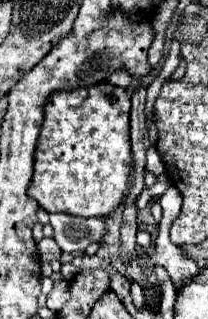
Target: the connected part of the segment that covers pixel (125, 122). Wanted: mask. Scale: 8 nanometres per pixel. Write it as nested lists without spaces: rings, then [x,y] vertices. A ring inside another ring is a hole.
[[[104,82],[48,96],[44,124],[34,150],[34,176],[28,188],[28,196],[36,200],[38,206],[46,212],[66,212],[82,218],[108,216],[124,198],[130,170],[130,96],[124,88]]]

